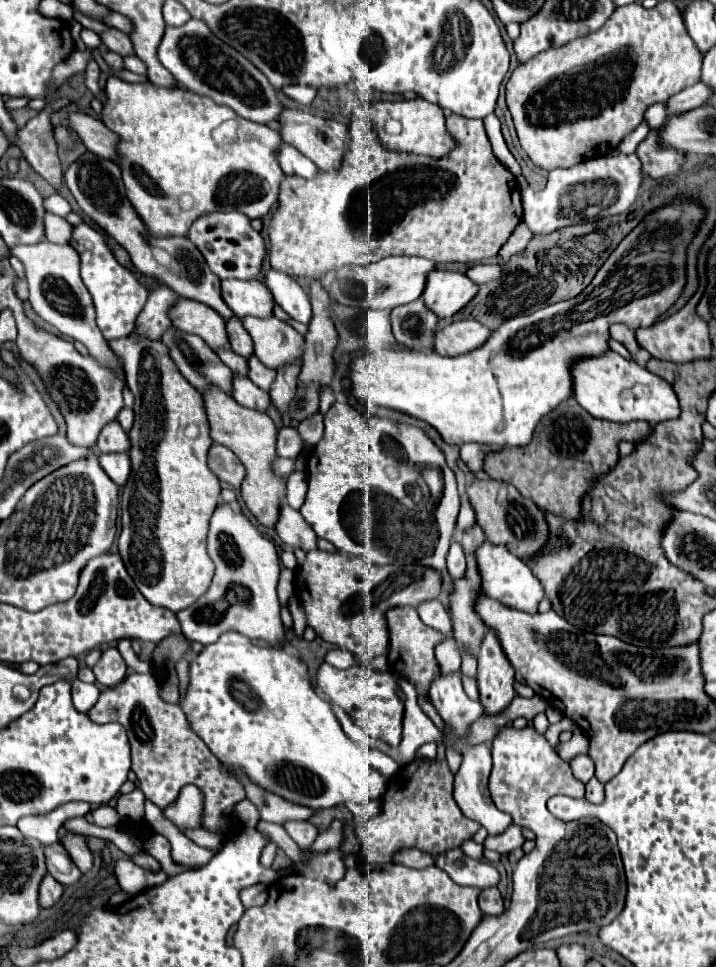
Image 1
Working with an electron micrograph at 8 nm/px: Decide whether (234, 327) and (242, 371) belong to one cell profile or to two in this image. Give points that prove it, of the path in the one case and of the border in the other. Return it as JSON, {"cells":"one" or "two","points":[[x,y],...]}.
{"cells":"two","points":[[230,348],[232,348],[232,351],[234,351],[234,353],[237,353],[238,355],[240,355],[240,357],[243,357],[245,360],[247,360]]}

